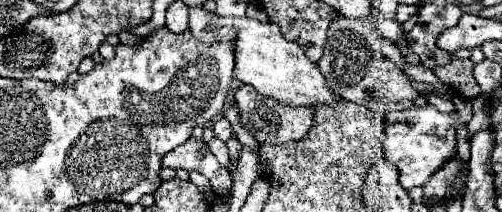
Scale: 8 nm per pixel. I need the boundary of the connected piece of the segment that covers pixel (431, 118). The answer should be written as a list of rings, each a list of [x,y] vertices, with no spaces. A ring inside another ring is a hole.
[[[455,99],[457,117],[447,117],[439,113],[433,105],[411,107],[401,113],[387,113],[387,141],[385,141],[385,161],[399,171],[399,183],[405,189],[425,185],[427,179],[439,169],[439,163],[445,163],[455,151],[455,125],[469,123],[471,119],[471,101]]]

